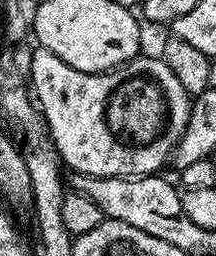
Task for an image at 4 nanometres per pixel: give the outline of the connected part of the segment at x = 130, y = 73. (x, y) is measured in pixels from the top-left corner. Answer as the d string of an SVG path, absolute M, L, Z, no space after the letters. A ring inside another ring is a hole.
M38 46L36 50L31 54L27 79L28 82L33 82L31 91L35 102L45 116L49 136L57 147L62 164L68 170L70 167L70 172L95 177L136 177L156 175L162 170L160 167L164 163L170 162L177 142L187 129L191 97L183 89L183 85L179 85L179 77L175 77L175 73L167 69L164 59L156 54L142 54L112 71L99 71L92 75L67 65L67 61L55 57L55 53L51 53L46 47Z

